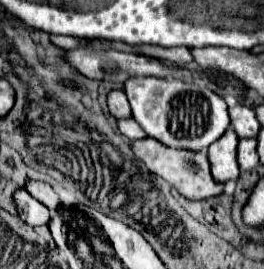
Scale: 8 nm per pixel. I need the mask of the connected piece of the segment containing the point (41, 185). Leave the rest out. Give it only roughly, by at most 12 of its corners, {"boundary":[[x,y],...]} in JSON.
{"boundary":[[36,181],[26,183],[34,199],[44,203],[50,211],[60,205],[58,195],[48,183]]}

